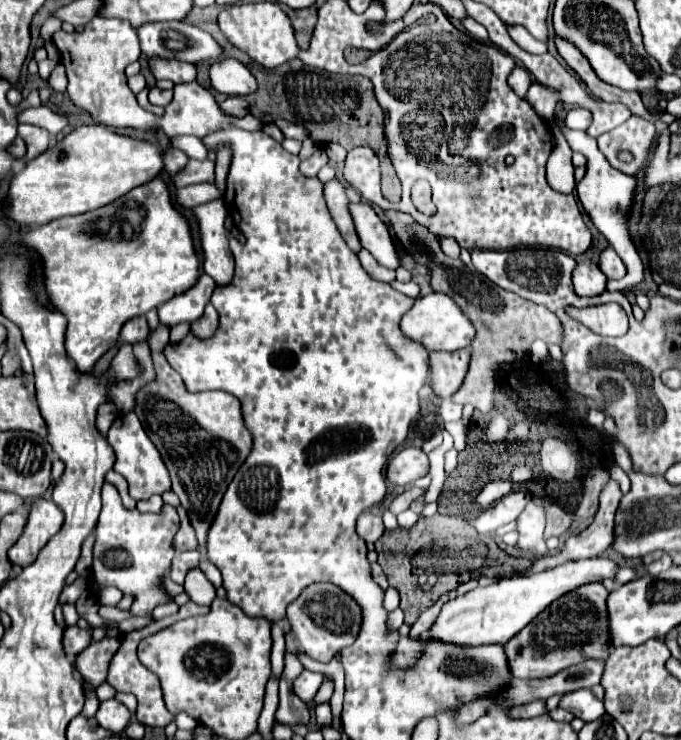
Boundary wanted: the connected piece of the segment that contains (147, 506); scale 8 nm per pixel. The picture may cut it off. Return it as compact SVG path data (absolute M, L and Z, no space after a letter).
M153 495L147 501L138 501L136 508L140 512L159 512L162 506L162 497L160 495Z

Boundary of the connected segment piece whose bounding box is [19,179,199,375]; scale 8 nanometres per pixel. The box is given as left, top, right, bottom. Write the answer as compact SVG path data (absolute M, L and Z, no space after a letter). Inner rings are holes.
M153 179L141 187L135 187L121 199L101 209L61 217L47 225L29 229L19 245L39 255L43 267L43 287L49 295L49 303L67 317L67 355L75 361L77 371L83 375L95 375L95 363L117 343L125 321L145 315L149 309L167 303L175 295L181 295L193 287L199 275L199 259L193 251L189 225L175 203L171 203L171 195L163 179Z

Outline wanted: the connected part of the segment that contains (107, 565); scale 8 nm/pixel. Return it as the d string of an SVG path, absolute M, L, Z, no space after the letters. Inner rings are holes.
M103 483L101 489L103 509L95 527L95 545L93 545L93 579L97 587L117 587L127 589L127 595L147 597L147 615L153 607L169 601L169 595L161 589L159 581L167 573L171 559L175 555L171 541L179 529L177 511L169 505L161 513L139 513L137 509L127 511L121 505L119 491L111 483Z

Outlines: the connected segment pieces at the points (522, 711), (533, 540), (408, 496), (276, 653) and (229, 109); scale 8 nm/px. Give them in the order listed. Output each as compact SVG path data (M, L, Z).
M545 703L543 705L523 705L523 707L513 707L509 711L509 717L511 719L531 719L531 717L537 717L543 713L547 713Z
M527 503L517 521L517 533L519 533L519 545L523 549L533 549L538 556L548 556L548 549L543 541L543 529L545 529L545 511L535 505Z
M411 487L411 489L403 491L401 495L397 495L397 497L391 501L389 511L391 511L393 515L399 515L401 511L409 509L409 505L411 505L415 499L419 499L423 493L425 493L425 489L419 489L419 487Z
M277 623L271 624L271 636L272 649L270 660L272 676L280 679L284 668L285 638L284 631L277 625Z
M227 97L221 103L221 109L225 111L225 115L235 115L235 117L245 117L249 113L249 103L243 97Z

